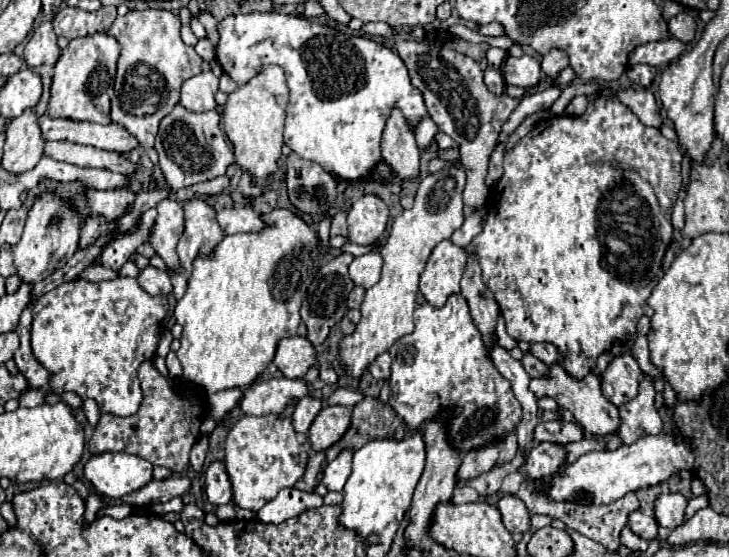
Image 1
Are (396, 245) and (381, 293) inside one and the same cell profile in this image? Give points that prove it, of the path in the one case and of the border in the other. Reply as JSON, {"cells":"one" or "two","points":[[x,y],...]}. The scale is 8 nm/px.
{"cells":"one","points":[[391,292]]}

